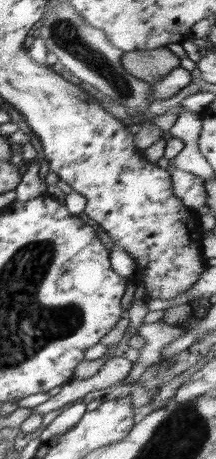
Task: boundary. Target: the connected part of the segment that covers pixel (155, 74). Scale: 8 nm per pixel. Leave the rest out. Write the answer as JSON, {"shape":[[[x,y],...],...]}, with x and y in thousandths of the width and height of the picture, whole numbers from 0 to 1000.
{"shape":[[[764,100],[699,109],[583,113],[560,135],[597,161],[708,187],[773,166],[773,159],[829,146],[838,129]]]}

